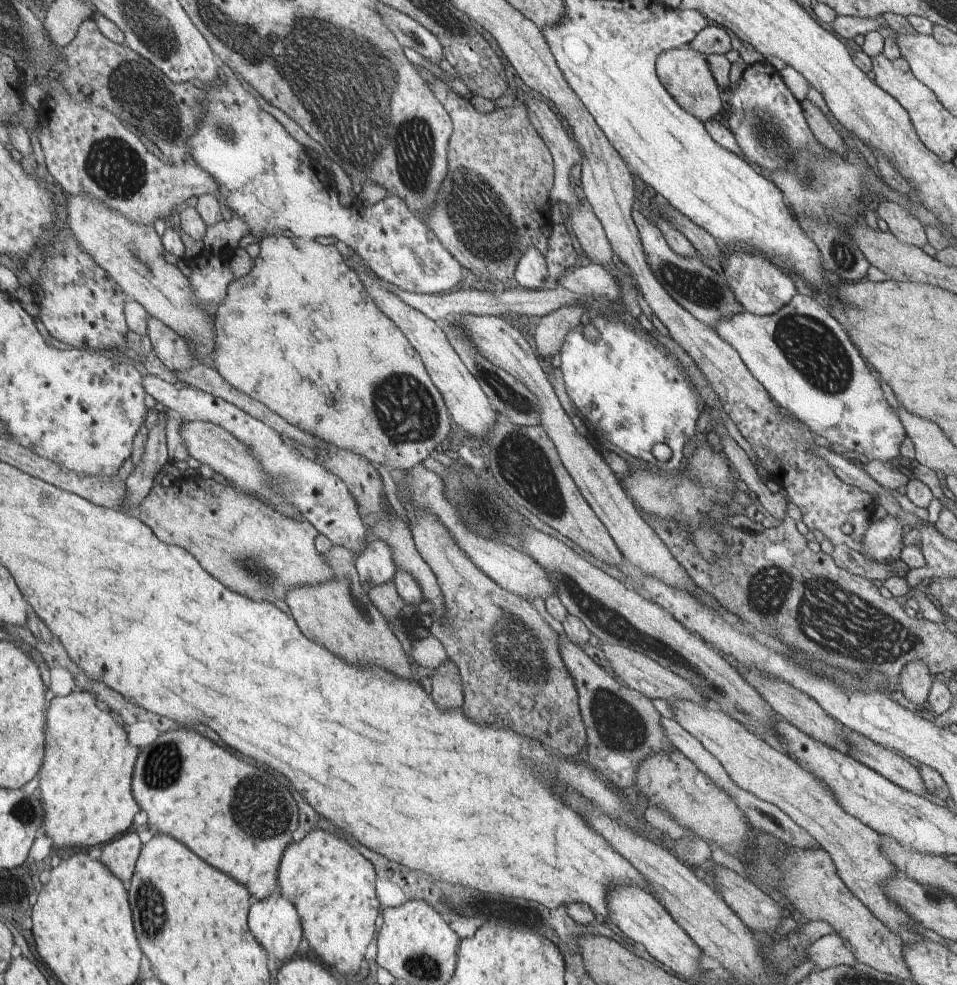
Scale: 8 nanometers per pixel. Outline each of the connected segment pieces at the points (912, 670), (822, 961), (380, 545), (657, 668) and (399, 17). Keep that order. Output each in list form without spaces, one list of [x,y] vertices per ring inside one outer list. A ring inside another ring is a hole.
[[[912,661],[901,670],[897,678],[904,696],[920,707],[927,701],[931,686],[935,681],[929,666],[923,661]]]
[[[838,933],[824,935],[811,944],[809,958],[816,963],[816,968],[820,969],[857,962],[854,953],[846,948],[844,939]]]
[[[375,539],[355,562],[360,582],[369,592],[372,587],[393,580],[397,566],[393,561],[390,547],[384,541]]]
[[[602,641],[601,646],[597,649],[602,650],[618,678],[623,680],[631,689],[637,690],[652,699],[673,700],[675,698],[691,700],[692,702],[704,703],[706,696],[700,692],[694,685],[672,672],[669,668],[658,664],[652,658],[647,657],[643,652],[632,650],[632,648],[621,645],[612,644]]]
[[[382,2],[379,11],[384,24],[395,33],[403,47],[412,48],[432,62],[438,62],[444,57],[439,40],[417,20]]]

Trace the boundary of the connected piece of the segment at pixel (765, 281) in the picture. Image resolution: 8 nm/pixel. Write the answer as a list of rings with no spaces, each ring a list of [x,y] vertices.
[[[735,249],[728,255],[723,275],[733,290],[743,310],[755,315],[771,315],[786,307],[798,292],[792,274],[774,260],[752,250]]]

